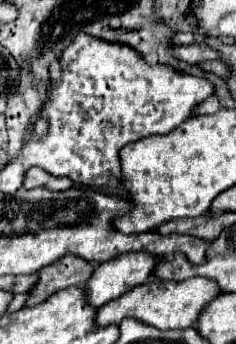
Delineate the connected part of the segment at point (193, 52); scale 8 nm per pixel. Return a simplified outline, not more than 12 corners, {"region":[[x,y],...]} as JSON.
{"region":[[170,44],[174,56],[188,64],[216,60],[206,44]]}

